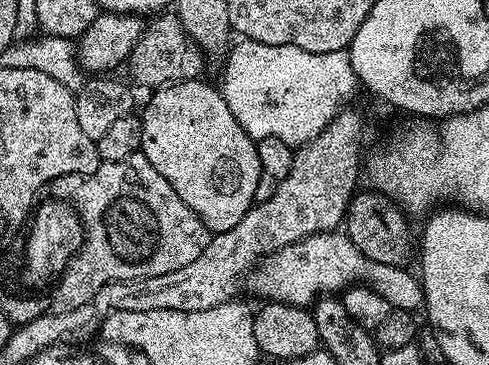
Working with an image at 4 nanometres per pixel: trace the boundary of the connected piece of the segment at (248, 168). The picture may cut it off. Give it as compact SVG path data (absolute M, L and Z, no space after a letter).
M191 78L189 82L175 82L169 86L162 86L151 91L152 99L145 104L144 114L142 113L140 118L140 123L142 124L142 144L140 145L139 153L144 154L146 160L150 160L150 164L154 164L154 168L158 168L158 172L162 172L162 176L166 176L166 180L170 180L170 188L174 188L174 192L178 192L178 196L182 196L184 203L208 225L209 231L212 234L221 234L226 232L226 228L234 228L234 224L238 224L238 220L242 220L242 216L246 216L248 209L256 202L254 188L258 188L260 165L258 164L256 142L242 128L242 124L238 124L238 120L234 120L234 112L230 112L223 93L217 87L215 90L210 83L204 81L200 78Z

